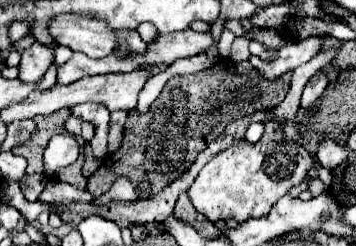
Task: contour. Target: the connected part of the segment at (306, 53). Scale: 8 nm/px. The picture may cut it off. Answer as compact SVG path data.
M327 32L323 34L315 34L315 36L309 36L305 40L295 40L295 42L287 42L281 50L279 50L279 56L277 60L273 62L261 62L257 56L251 56L249 62L253 66L259 68L259 72L263 72L267 76L267 80L275 80L275 76L281 76L285 74L287 70L295 70L297 66L309 62L315 54L321 52L323 48L323 38L329 36Z

